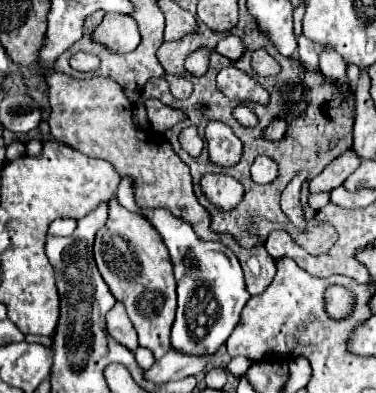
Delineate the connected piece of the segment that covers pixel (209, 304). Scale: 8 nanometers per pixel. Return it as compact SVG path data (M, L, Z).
M122 177L116 199L128 211L144 215L158 229L168 247L178 283L178 311L172 327L172 347L184 353L214 355L216 349L230 337L236 321L240 319L242 307L250 299L240 261L224 243L200 239L186 219L174 217L168 209L148 209L138 205L132 177Z

